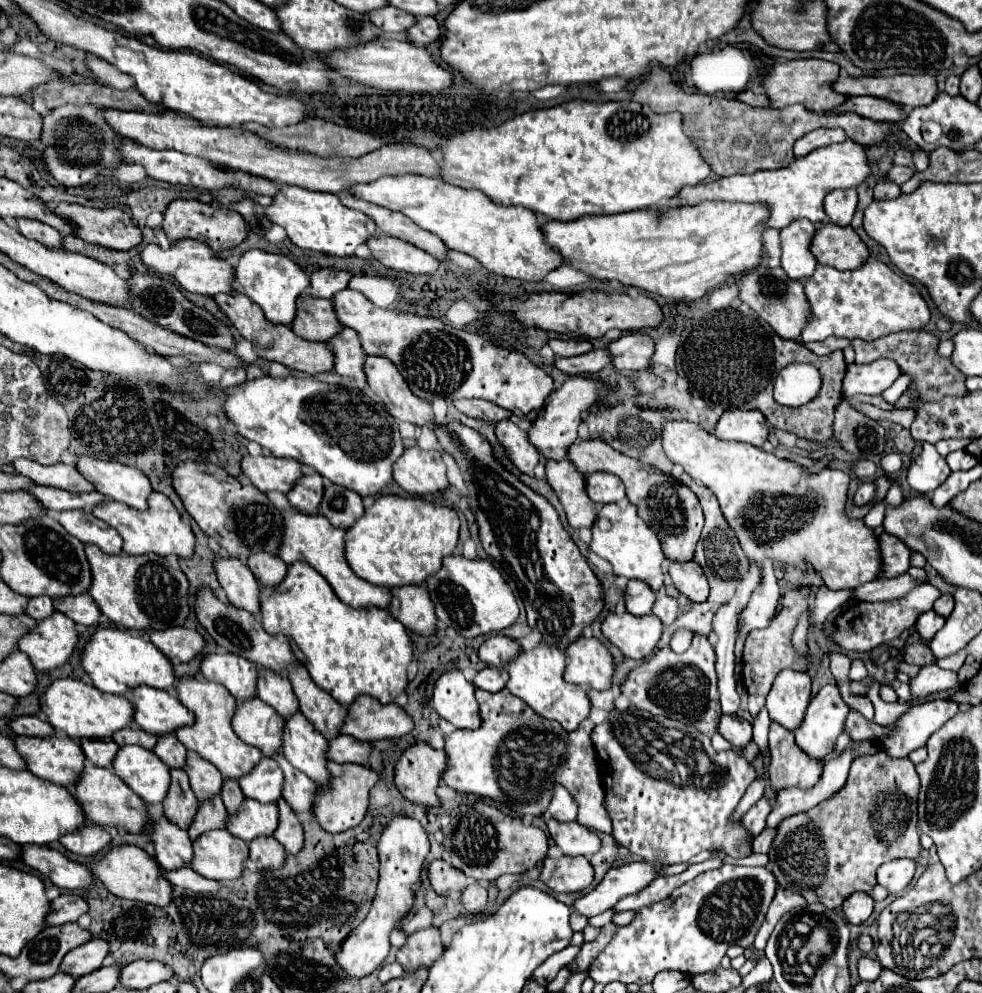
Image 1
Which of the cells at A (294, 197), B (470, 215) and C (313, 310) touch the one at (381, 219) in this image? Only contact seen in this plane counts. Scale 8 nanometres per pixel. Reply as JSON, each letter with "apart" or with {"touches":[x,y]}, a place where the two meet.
{"A":{"touches":[361,211]},"B":{"touches":[402,214]},"C":"apart"}

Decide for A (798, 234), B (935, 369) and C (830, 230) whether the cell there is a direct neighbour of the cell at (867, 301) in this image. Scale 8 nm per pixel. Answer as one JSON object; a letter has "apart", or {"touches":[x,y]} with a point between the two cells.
{"A":{"touches":[811,274]},"B":{"touches":[862,338]},"C":{"touches":[844,269]}}

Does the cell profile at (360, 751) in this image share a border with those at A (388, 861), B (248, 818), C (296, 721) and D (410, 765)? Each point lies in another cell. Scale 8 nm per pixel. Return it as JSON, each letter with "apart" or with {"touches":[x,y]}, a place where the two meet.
{"A":"apart","B":"apart","C":{"touches":[327,751]},"D":"apart"}

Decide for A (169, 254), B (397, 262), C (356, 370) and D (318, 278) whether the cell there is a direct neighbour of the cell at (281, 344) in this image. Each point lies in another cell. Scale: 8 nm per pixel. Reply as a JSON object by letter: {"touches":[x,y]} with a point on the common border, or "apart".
{"A":{"touches":[224,292]},"B":"apart","C":{"touches":[332,354]},"D":"apart"}

